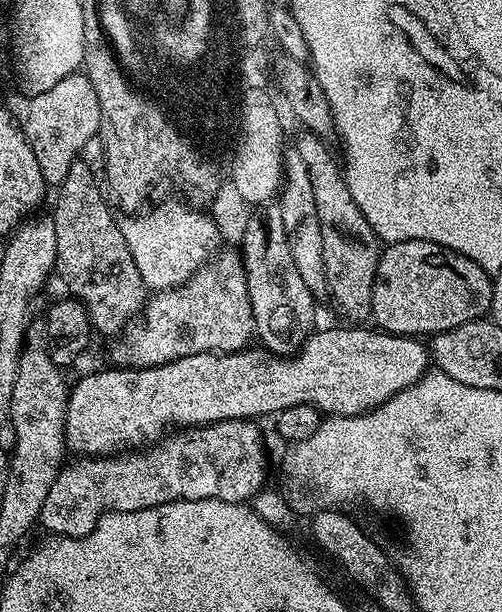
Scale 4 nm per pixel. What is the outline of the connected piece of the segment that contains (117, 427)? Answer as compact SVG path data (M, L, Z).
M376 327L348 328L352 329L317 328L314 335L297 352L291 354L290 359L267 351L199 353L186 355L180 361L157 365L155 369L100 369L93 377L84 377L77 385L71 386L64 428L67 448L77 449L77 454L80 455L136 451L141 448L140 441L155 443L173 427L213 425L221 419L260 419L267 409L279 411L286 407L298 407L302 403L313 405L321 411L330 411L334 417L353 417L380 405L382 401L390 399L429 372L429 346L419 345L415 336L382 335L381 330Z

